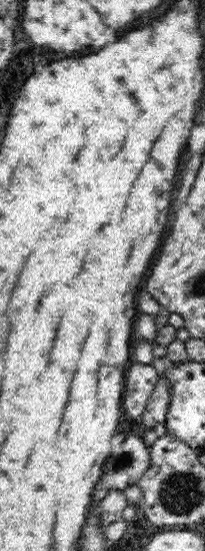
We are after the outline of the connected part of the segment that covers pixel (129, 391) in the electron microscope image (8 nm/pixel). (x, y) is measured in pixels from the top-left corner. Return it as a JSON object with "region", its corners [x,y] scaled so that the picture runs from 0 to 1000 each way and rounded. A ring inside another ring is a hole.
{"region":[[[659,659],[620,666],[605,691],[595,740],[615,755],[678,764],[771,695],[776,682],[737,661]]]}

